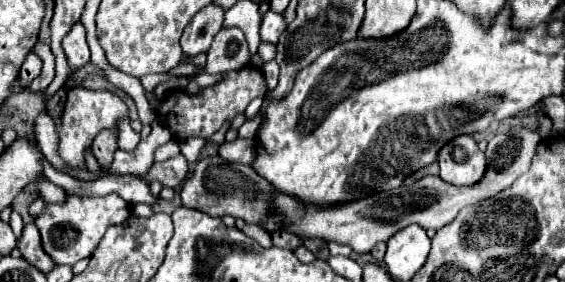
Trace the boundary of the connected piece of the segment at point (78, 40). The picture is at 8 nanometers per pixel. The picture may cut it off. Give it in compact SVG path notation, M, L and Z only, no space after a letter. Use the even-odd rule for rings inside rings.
M81 23L73 25L73 29L63 37L61 47L73 69L79 69L89 63L89 47L85 41L85 27Z

